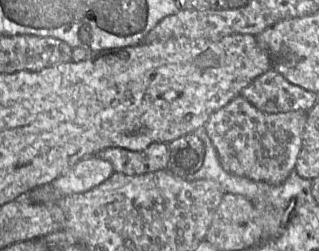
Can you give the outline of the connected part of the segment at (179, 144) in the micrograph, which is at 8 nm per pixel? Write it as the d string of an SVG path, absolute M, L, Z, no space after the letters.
M194 133L186 134L168 143L169 160L167 170L186 179L201 167L204 160L204 146Z

